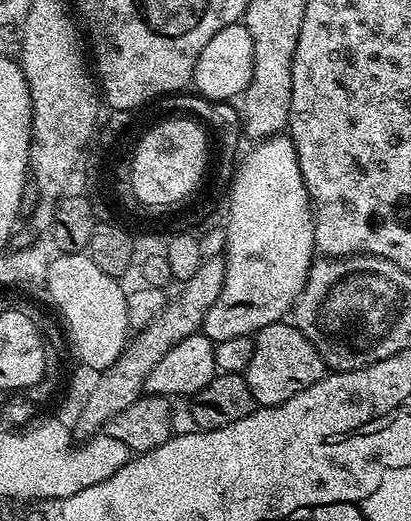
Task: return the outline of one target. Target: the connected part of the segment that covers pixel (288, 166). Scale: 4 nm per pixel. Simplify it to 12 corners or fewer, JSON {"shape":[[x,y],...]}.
{"shape":[[266,137],[228,189],[222,295],[202,331],[291,314],[316,218],[291,137]]}

